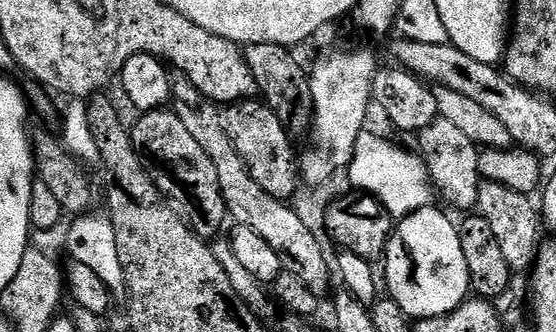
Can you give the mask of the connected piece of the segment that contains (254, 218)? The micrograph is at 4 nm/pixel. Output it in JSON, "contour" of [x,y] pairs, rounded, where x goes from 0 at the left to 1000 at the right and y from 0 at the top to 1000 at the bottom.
{"contour":[[[313,214],[304,229],[309,334],[324,358],[324,370],[331,370],[331,386],[353,416],[353,431],[360,431],[374,479],[381,479],[381,494],[388,503],[388,530],[396,536],[396,587],[403,587],[408,645],[426,675],[453,684],[453,696],[460,696],[460,708],[477,720],[482,744],[489,744],[489,756],[504,768],[509,813],[536,828],[561,886],[579,895],[590,870],[597,804],[583,780],[579,744],[563,702],[516,608],[482,587],[482,575],[475,575],[475,563],[468,563],[468,551],[453,539],[439,479],[424,455],[403,383],[401,331],[387,307],[365,292],[363,277],[345,250],[345,238],[338,238],[329,220]]]}

